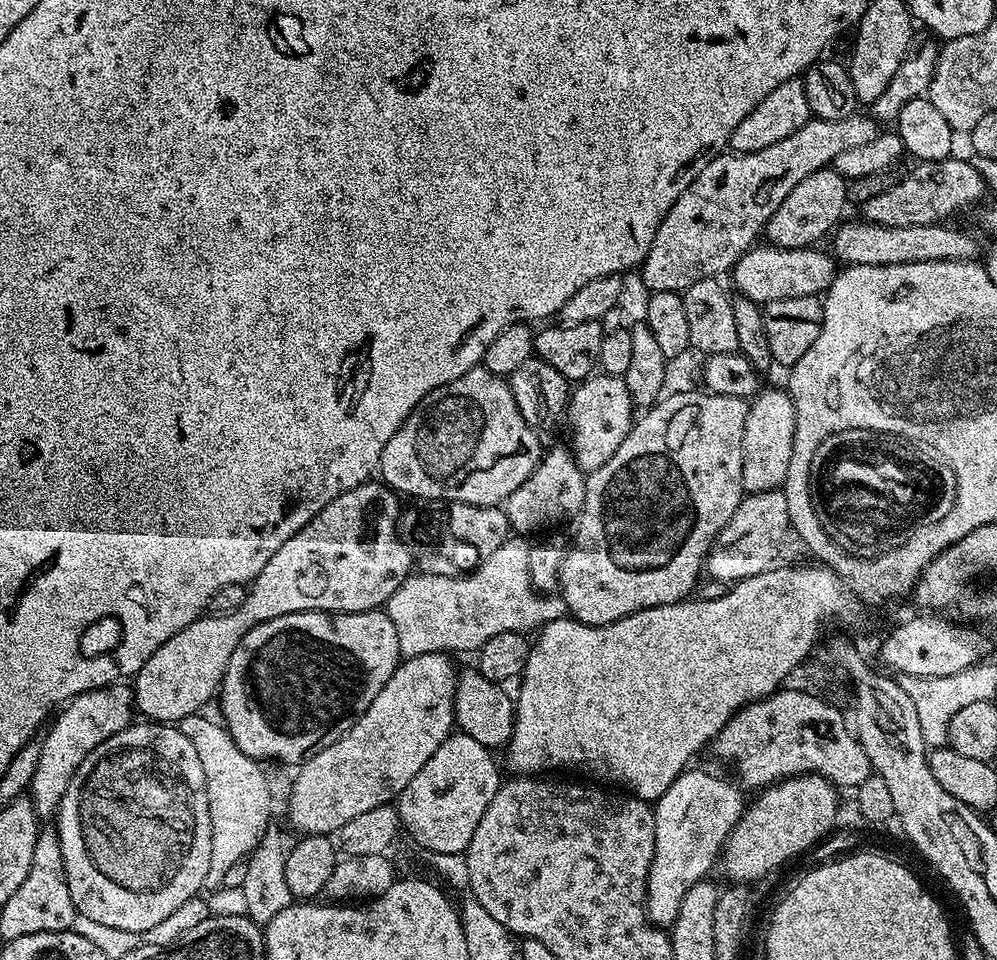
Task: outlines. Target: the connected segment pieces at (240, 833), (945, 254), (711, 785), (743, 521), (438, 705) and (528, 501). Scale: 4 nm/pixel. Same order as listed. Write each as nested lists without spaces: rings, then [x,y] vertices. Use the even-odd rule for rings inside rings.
[[[208,714],[187,716],[178,722],[179,730],[194,742],[202,774],[206,774],[206,794],[210,810],[210,870],[206,881],[209,889],[221,887],[226,873],[235,864],[249,857],[259,844],[272,814],[272,788],[263,772],[261,761],[238,750],[223,723],[211,720]]]
[[[863,218],[847,224],[841,223],[831,237],[832,248],[837,261],[845,265],[890,266],[910,262],[934,262],[935,260],[976,260],[976,240],[960,228],[948,228],[947,223],[926,226],[878,226]]]
[[[689,767],[680,773],[678,779],[669,786],[666,794],[662,794],[654,802],[652,813],[654,814],[654,858],[650,866],[647,886],[647,902],[645,908],[648,919],[657,927],[670,928],[677,920],[679,907],[686,896],[690,886],[694,886],[700,880],[709,875],[712,867],[717,867],[722,856],[722,849],[728,835],[739,822],[740,815],[746,807],[745,793],[741,785],[735,779],[727,780],[716,772],[707,772],[704,768]]]
[[[780,488],[749,492],[738,506],[738,510],[734,510],[734,518],[726,522],[715,544],[708,551],[707,575],[721,580],[724,586],[737,580],[754,578],[754,574],[762,574],[779,561],[776,559],[779,558],[788,536],[790,540],[790,513],[786,506],[786,494]]]
[[[442,652],[405,659],[394,670],[390,682],[378,690],[378,698],[370,702],[356,725],[346,730],[338,742],[326,746],[326,750],[299,765],[300,773],[288,796],[288,816],[292,819],[291,827],[297,833],[310,836],[339,833],[350,818],[358,818],[358,814],[366,814],[366,810],[392,804],[399,798],[410,778],[414,778],[422,766],[426,766],[426,758],[430,758],[430,754],[434,754],[434,750],[438,750],[438,746],[442,746],[444,739],[453,731],[458,668],[452,665],[452,659],[451,655]]]
[[[558,446],[543,455],[535,471],[510,494],[502,507],[508,516],[508,526],[521,537],[532,538],[535,532],[550,528],[568,518],[573,519],[585,504],[585,473],[576,464],[575,455],[569,447]]]

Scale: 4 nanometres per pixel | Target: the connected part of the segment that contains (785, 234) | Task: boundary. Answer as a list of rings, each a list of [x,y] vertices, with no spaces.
[[[835,167],[820,168],[814,174],[802,178],[790,194],[774,210],[766,229],[766,240],[769,245],[777,248],[806,248],[815,245],[824,235],[827,237],[841,223],[844,208],[848,203],[849,181],[836,172]]]

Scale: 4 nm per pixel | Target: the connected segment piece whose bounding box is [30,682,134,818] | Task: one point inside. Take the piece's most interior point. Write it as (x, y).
(86, 721)

